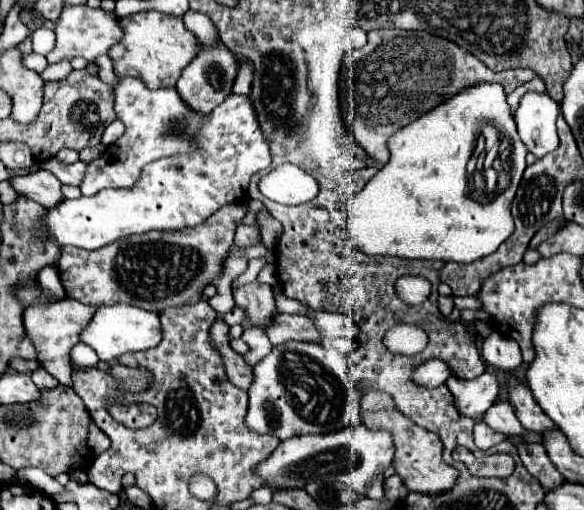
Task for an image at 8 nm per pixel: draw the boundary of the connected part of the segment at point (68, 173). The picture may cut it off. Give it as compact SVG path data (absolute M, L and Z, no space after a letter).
M49 158L47 162L41 164L41 168L55 174L61 184L71 184L71 186L79 186L83 182L83 174L87 172L87 164L81 162L81 160L75 162L75 164L65 166L57 158Z

